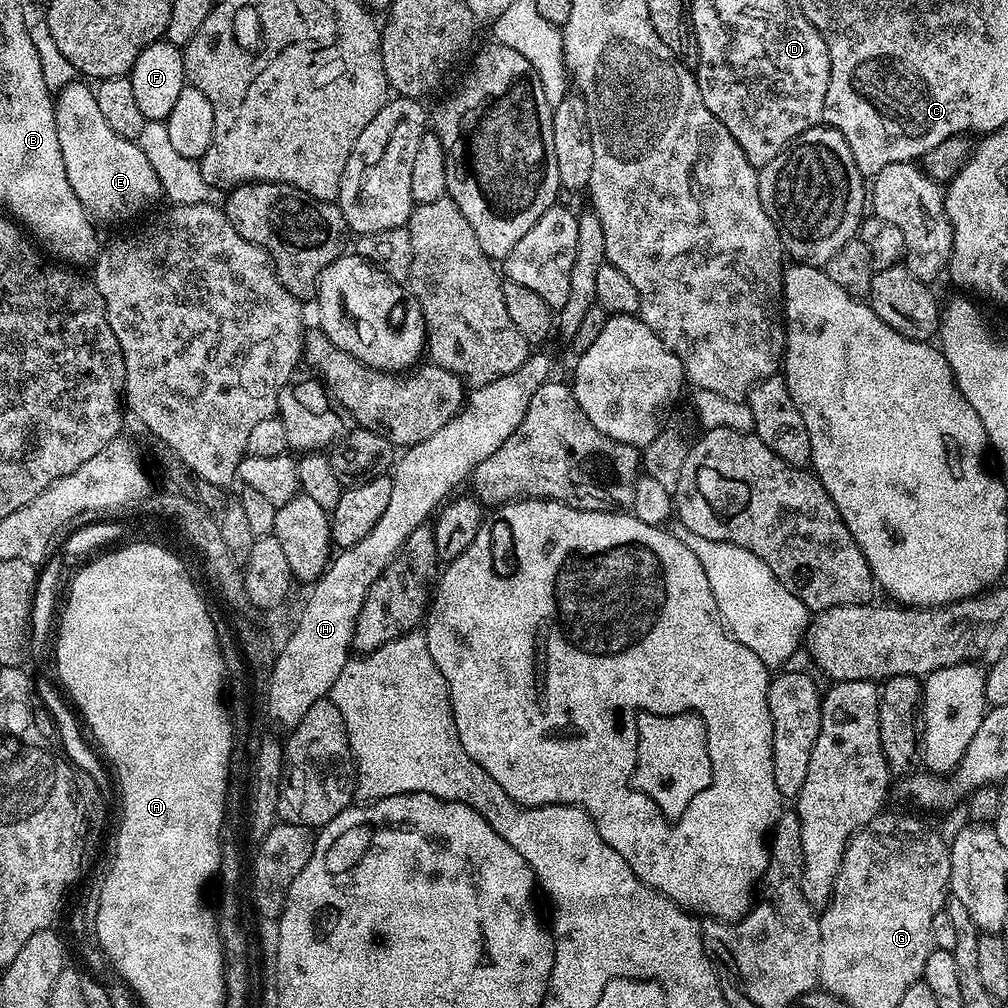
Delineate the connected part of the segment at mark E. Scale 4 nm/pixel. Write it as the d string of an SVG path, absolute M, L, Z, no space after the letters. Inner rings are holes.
M73 82L65 85L55 93L54 103L56 106L56 125L58 126L58 146L62 150L62 162L66 162L66 178L70 182L70 187L74 189L74 198L78 198L78 202L82 202L82 206L92 217L93 221L100 220L128 220L131 216L139 214L143 208L148 208L156 199L161 199L162 193L160 183L158 182L158 174L154 174L154 166L150 166L150 162L146 162L146 154L142 154L139 143L135 140L127 140L122 138L122 134L114 134L114 129L106 122L106 117L100 113L98 102L96 101L95 91L91 87L80 84L84 82Z

